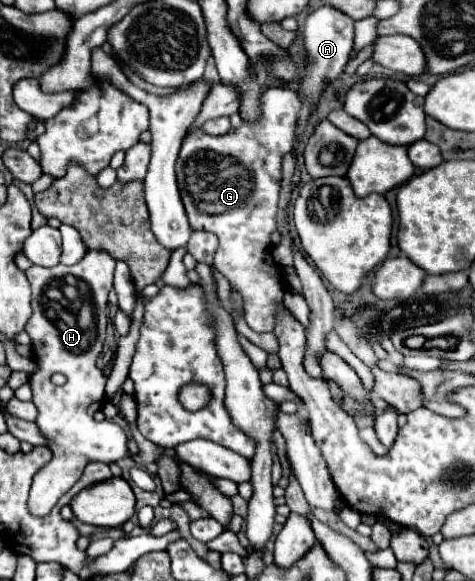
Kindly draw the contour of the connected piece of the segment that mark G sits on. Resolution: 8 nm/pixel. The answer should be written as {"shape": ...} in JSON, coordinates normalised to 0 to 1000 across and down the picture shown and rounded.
{"shape":[[[564,150],[552,167],[547,167],[547,205],[535,212],[535,208],[509,208],[509,215],[501,222],[484,222],[476,232],[438,232],[413,219],[400,219],[396,222],[396,232],[383,246],[383,256],[379,256],[379,267],[375,267],[375,277],[371,277],[371,305],[375,305],[375,325],[379,325],[379,336],[383,336],[383,349],[387,349],[387,360],[392,360],[392,370],[396,370],[396,384],[400,384],[400,394],[404,398],[442,398],[459,408],[459,429],[455,429],[455,442],[451,442],[451,460],[480,480],[480,487],[505,504],[505,511],[514,515],[514,532],[518,532],[518,556],[552,573],[552,570],[577,570],[581,563],[581,539],[585,539],[585,528],[594,525],[598,528],[598,497],[602,497],[602,484],[598,484],[598,473],[594,473],[594,460],[577,449],[573,442],[573,429],[568,429],[568,404],[581,398],[581,363],[585,363],[585,332],[589,332],[589,308],[594,308],[594,270],[602,263],[615,260],[615,250],[619,250],[619,215],[623,215],[623,198],[627,198],[627,188],[632,188],[632,174],[627,174],[627,164],[623,157],[615,153],[602,153],[602,150]]]}

